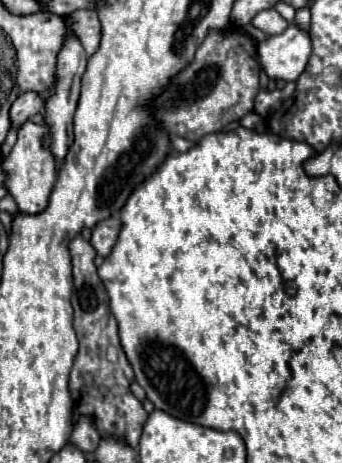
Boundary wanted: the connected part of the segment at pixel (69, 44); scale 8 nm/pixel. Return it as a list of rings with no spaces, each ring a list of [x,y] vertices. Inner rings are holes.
[[[66,19],[68,25],[68,37],[66,43],[58,55],[58,67],[56,67],[56,93],[46,101],[44,105],[44,119],[50,125],[50,149],[54,153],[54,157],[58,159],[58,163],[62,163],[70,143],[72,143],[72,115],[78,103],[78,95],[80,95],[80,77],[86,69],[86,51],[82,51],[82,45],[78,43],[78,39],[74,39],[74,35],[70,35],[70,19]]]

